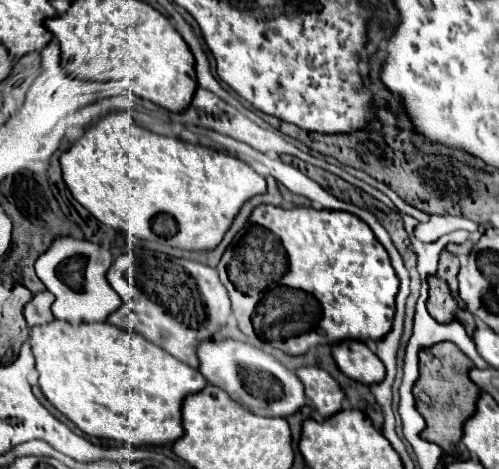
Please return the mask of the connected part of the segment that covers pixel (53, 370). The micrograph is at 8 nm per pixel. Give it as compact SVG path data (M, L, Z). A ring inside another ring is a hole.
M52 320L30 328L30 346L36 358L38 382L44 396L88 436L116 440L124 446L164 444L178 440L184 434L180 416L182 400L206 386L206 380L196 368L172 358L172 354L160 350L160 346L154 346L144 336L116 328L110 322L70 324Z

